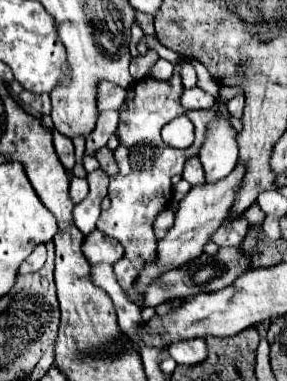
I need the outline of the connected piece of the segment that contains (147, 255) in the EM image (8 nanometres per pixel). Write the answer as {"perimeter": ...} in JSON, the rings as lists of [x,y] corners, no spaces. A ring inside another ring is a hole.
{"perimeter":[[[176,68],[174,76],[166,82],[146,78],[134,84],[136,86],[136,96],[134,102],[128,106],[120,108],[120,124],[118,124],[118,138],[120,146],[114,150],[114,158],[118,162],[118,174],[110,178],[108,186],[108,198],[110,198],[110,208],[100,214],[98,220],[98,230],[104,232],[106,236],[116,238],[124,246],[124,256],[114,264],[114,274],[122,290],[128,290],[132,282],[136,280],[138,272],[142,270],[142,264],[154,260],[156,256],[156,238],[152,230],[154,218],[168,206],[172,200],[172,176],[182,174],[184,162],[198,154],[202,148],[202,142],[206,140],[208,126],[216,120],[214,110],[196,110],[196,112],[186,112],[180,104],[182,96],[182,80],[180,80],[180,70]],[[186,114],[192,124],[196,126],[196,140],[190,148],[178,150],[162,142],[160,130],[164,124],[174,120],[176,116]]]}

